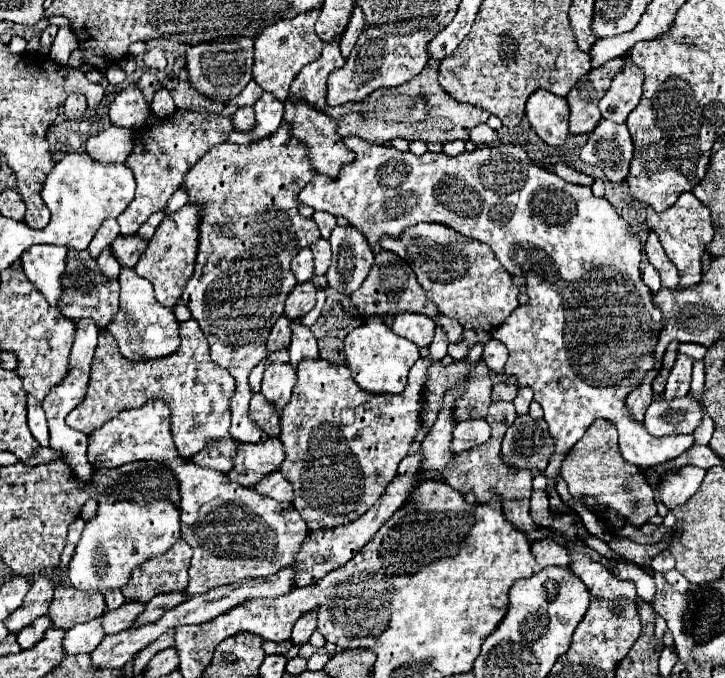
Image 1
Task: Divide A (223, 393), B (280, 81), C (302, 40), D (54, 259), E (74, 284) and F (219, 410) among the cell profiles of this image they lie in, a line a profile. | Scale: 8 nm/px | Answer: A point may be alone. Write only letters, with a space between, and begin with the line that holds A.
A F
B C
D
E

